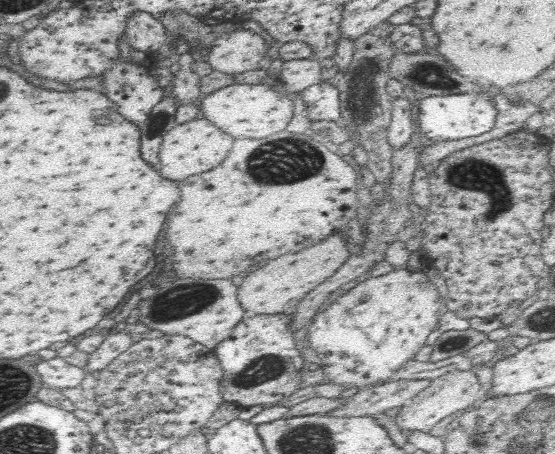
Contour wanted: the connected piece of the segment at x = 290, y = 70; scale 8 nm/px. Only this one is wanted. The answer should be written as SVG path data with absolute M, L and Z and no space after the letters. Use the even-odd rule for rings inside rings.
M320 56L284 61L280 72L281 80L284 82L281 89L288 92L288 96L293 95L296 91L301 92L304 88L321 82L320 72L322 72Z

